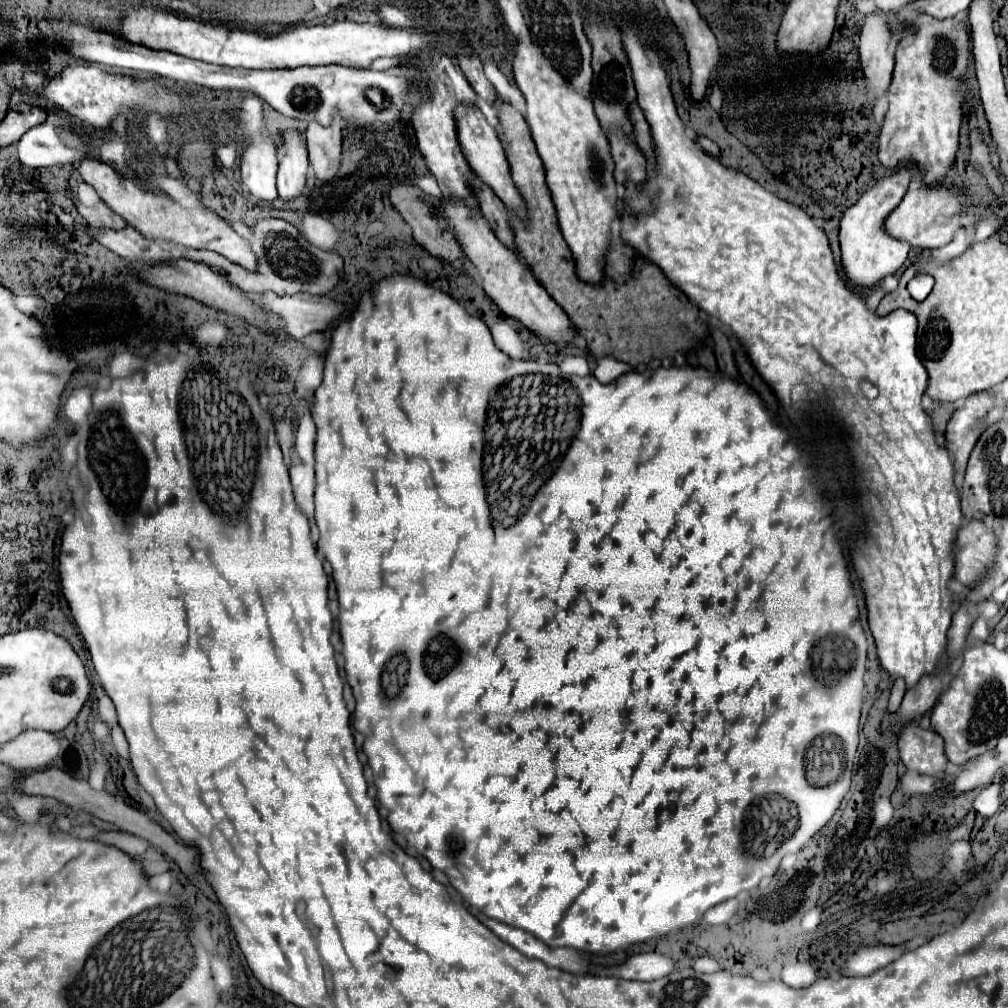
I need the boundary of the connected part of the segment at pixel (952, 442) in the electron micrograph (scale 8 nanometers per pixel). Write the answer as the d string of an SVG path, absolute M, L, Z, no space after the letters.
M975 393L965 399L965 407L955 411L947 423L943 447L951 453L955 463L955 485L961 491L963 475L967 467L969 453L985 427L995 423L1001 415L1001 409L995 407L991 393Z

